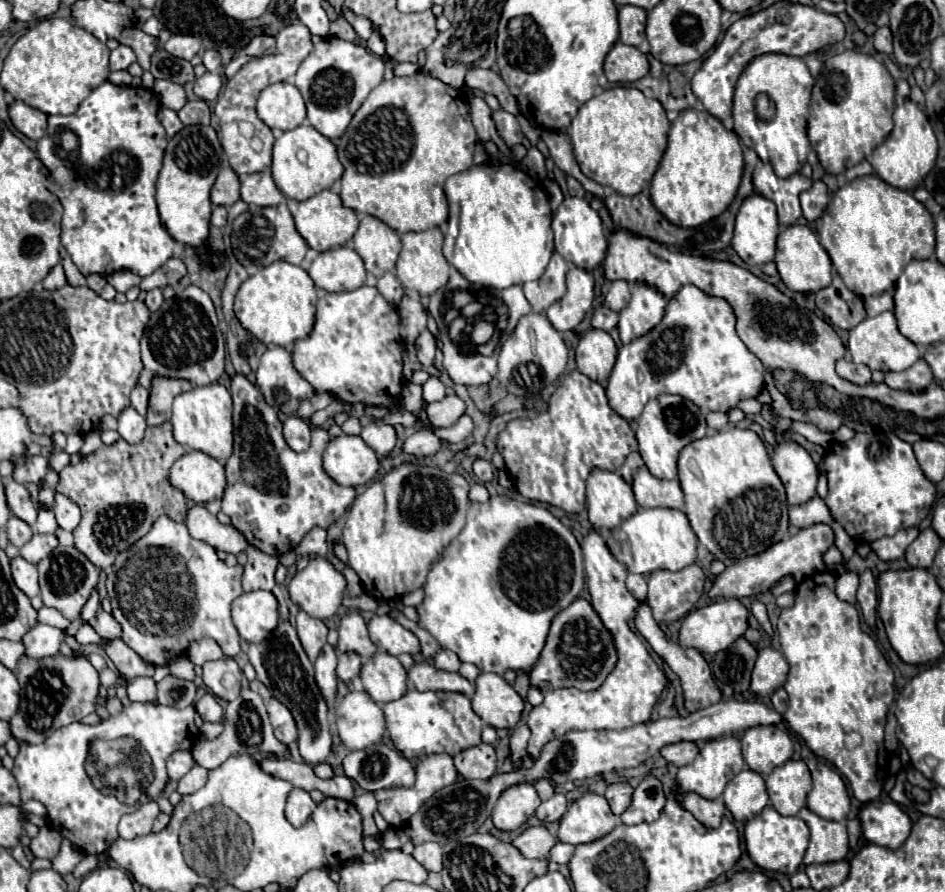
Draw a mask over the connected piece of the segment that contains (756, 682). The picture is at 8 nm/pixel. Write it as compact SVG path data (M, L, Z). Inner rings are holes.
M763 648L759 650L759 656L753 668L751 690L761 698L771 696L777 688L785 684L787 672L789 672L789 664L785 656L775 648Z

